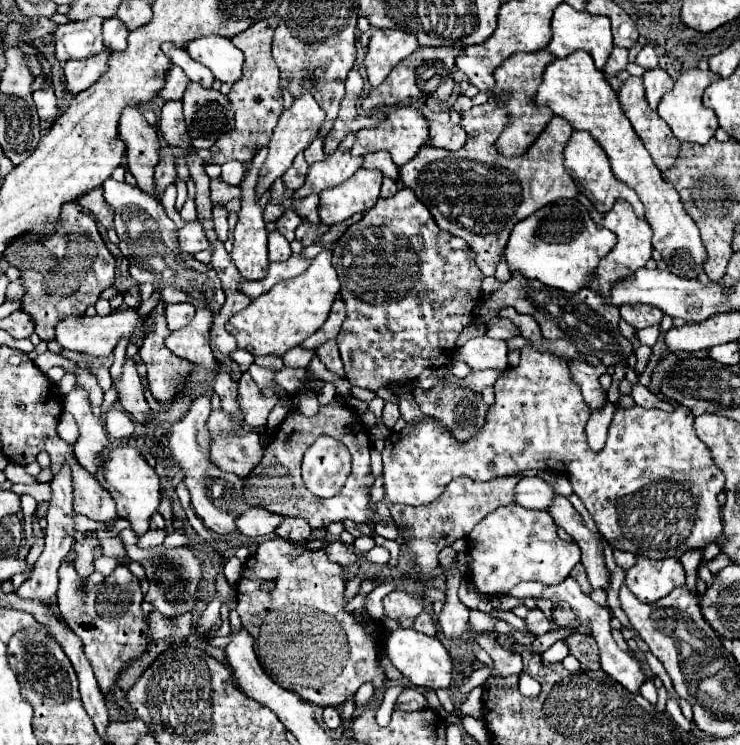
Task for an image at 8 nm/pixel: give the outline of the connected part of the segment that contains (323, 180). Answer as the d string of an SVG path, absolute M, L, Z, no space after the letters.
M350 133L340 147L336 149L336 153L328 155L324 161L310 165L306 183L294 191L294 199L304 199L308 195L320 193L324 189L336 187L340 183L344 183L348 177L352 177L356 173L356 169L362 167L362 157L352 157L350 149L354 145L354 135Z

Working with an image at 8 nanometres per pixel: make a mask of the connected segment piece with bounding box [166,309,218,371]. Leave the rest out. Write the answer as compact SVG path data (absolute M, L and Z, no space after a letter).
M198 309L194 319L184 329L170 333L170 337L166 339L166 347L174 355L178 355L194 365L202 365L202 367L214 371L218 367L218 363L208 345L212 317L214 317L212 311Z

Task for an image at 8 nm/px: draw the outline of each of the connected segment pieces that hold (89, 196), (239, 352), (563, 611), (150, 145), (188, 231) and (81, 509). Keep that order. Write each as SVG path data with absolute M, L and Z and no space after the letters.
M100 187L98 189L94 189L94 191L90 191L90 193L86 193L86 195L82 195L80 199L78 199L78 203L86 209L86 211L90 211L102 225L104 225L104 229L114 229L114 215L112 215L112 209L104 203L104 195L100 195Z
M236 349L236 351L232 351L232 353L230 353L230 359L240 365L242 373L246 373L248 367L254 363L254 355L252 355L250 351L246 351L246 349Z
M554 607L552 617L560 627L576 627L576 615L572 615L570 607Z
M128 107L120 117L120 137L126 143L128 171L136 177L136 187L148 195L154 195L154 167L160 159L156 129L146 123L138 107Z
M192 221L192 223L186 223L184 229L178 231L178 239L180 239L180 249L184 253L198 253L198 251L204 251L210 247L204 231L202 231L202 225L198 221Z
M68 459L68 467L72 471L72 487L74 487L74 511L88 515L94 521L104 523L106 531L112 529L112 521L118 519L116 515L116 507L114 501L110 499L110 495L104 491L104 487L100 487L96 483L96 479L84 471L82 467L78 467L76 459Z

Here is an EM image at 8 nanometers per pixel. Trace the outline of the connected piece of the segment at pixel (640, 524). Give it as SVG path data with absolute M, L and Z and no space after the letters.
M526 345L522 349L520 365L506 369L494 383L496 403L488 409L484 429L476 439L470 439L464 445L456 443L456 439L432 417L426 417L418 425L406 425L400 433L392 433L382 451L386 499L400 505L426 505L438 499L444 487L456 477L488 481L518 475L526 469L552 469L568 473L566 477L570 479L574 493L582 499L598 531L612 549L644 555L648 559L678 559L690 549L704 549L710 545L722 531L716 497L724 489L724 475L716 469L710 451L696 435L693 428L695 416L690 409L678 407L676 411L666 413L636 405L632 409L616 411L604 451L594 453L586 443L588 405L582 399L580 385L572 381L568 361L568 357L556 357L550 351L538 351L532 345Z

